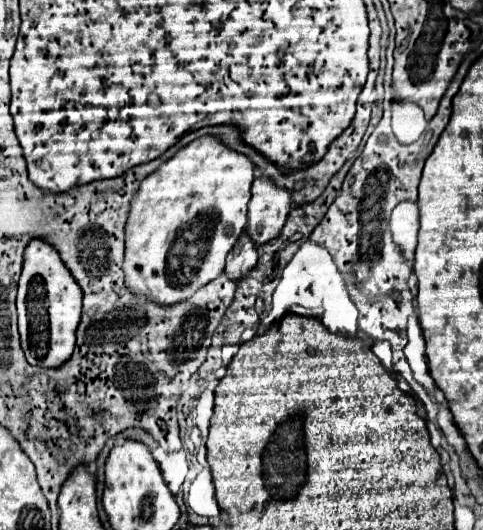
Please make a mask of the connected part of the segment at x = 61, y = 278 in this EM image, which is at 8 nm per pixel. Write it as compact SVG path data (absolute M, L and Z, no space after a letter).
M32 240L24 252L24 270L18 282L18 330L28 364L40 368L62 366L74 350L76 326L80 322L80 286L60 260L58 252L42 240Z

